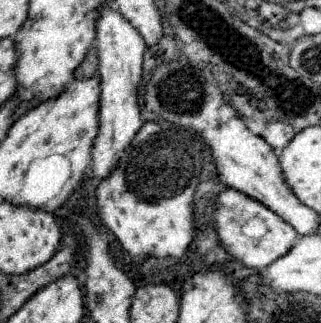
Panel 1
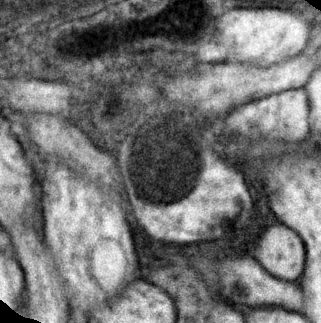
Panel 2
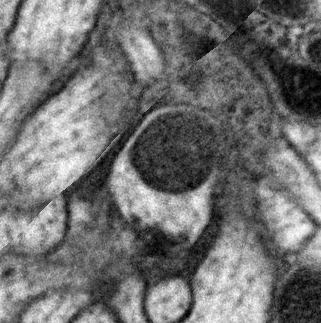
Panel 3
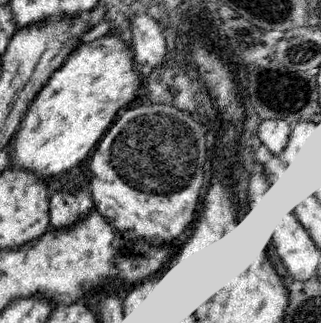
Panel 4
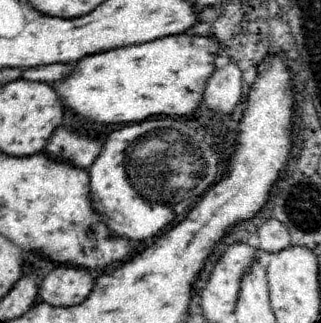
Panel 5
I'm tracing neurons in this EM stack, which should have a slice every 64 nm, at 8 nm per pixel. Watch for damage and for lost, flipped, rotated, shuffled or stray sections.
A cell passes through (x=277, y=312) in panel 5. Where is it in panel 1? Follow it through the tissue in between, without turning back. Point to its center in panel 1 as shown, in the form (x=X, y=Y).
(x=319, y=177)

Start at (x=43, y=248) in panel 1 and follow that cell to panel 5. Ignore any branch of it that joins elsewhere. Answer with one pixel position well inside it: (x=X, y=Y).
(x=16, y=119)

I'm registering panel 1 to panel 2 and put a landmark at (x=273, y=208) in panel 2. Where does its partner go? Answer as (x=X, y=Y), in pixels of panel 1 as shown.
(x=186, y=281)

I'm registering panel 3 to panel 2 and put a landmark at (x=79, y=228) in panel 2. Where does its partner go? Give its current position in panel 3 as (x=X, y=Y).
(x=47, y=144)

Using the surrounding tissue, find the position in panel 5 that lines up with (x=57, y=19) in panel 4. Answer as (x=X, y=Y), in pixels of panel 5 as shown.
(x=165, y=2)

